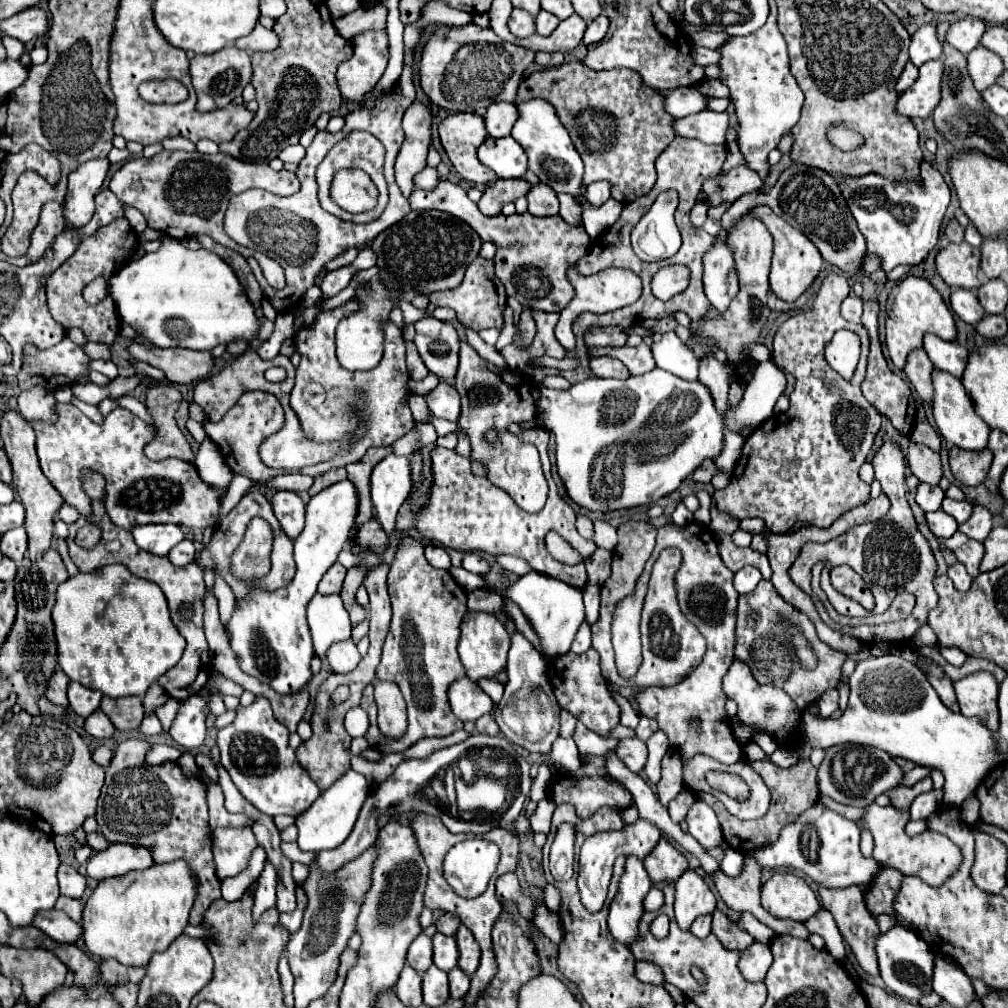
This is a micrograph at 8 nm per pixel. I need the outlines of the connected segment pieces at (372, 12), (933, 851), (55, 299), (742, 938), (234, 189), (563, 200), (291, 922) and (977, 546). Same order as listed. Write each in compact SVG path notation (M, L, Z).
M377 5L369 8L360 7L346 17L334 19L334 27L338 29L338 33L342 37L348 39L348 37L364 33L368 29L384 29L386 27L386 15L388 15L388 9L384 5L378 7L378 12Z
M872 803L872 805L868 805L864 817L856 823L860 829L866 829L872 833L872 837L874 837L874 855L872 857L880 863L880 867L898 869L902 875L916 875L932 887L944 885L944 881L948 881L960 869L962 851L948 837L944 837L940 833L924 831L922 835L908 837L904 833L904 827L908 821L910 821L908 811L900 813L892 805L878 807L876 803Z
M118 219L106 227L100 227L94 235L84 239L82 245L78 247L78 251L60 269L56 269L48 277L46 297L48 297L48 309L50 309L52 317L66 331L70 327L80 327L84 331L84 335L88 337L88 341L100 341L100 343L110 345L120 331L120 325L118 325L120 321L118 321L114 303L110 297L106 297L98 305L88 305L82 299L82 289L98 275L104 275L108 279L120 265L126 263L126 259L132 259L136 249L138 249L138 235L130 227L128 219Z
M718 909L712 915L712 933L716 935L716 939L720 939L720 943L728 949L734 951L744 951L752 945L752 935L746 933L744 929L740 929L736 923L732 923L724 913L720 913Z
M162 151L152 159L132 159L124 163L112 177L110 189L130 207L136 207L144 217L148 227L158 229L174 239L190 239L196 235L208 235L216 243L238 251L244 257L254 257L268 281L274 289L284 287L284 271L282 267L270 257L258 257L258 251L242 247L234 243L222 227L226 203L232 195L242 193L246 189L266 189L276 195L294 195L300 189L298 177L288 171L274 171L266 163L242 163L226 153L216 155L202 155L198 151L184 153L184 151Z
M558 193L558 199L560 199L560 215L564 217L566 223L574 225L574 223L580 223L580 203L574 195L568 195L568 193Z
M302 887L296 889L296 909L292 913L282 913L280 915L280 923L290 931L290 934L294 931L298 931L300 923L302 923L302 917L304 917L304 911L306 911L306 891Z
M956 531L956 535L952 535L950 539L944 539L942 543L956 555L956 559L960 563L966 565L966 569L972 577L976 577L980 573L978 565L984 555L984 545L980 541L974 541L970 537L966 537L962 531Z

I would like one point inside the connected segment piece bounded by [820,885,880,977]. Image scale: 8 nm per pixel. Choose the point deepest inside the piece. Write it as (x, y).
(858, 928)

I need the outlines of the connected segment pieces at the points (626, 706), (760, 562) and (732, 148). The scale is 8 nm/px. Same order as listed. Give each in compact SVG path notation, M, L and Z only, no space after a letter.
M606 680L606 682L615 701L618 701L618 705L620 705L620 723L622 723L622 725L626 725L626 727L630 727L630 729L636 729L636 725L638 725L638 721L640 721L640 717L638 717L636 709L634 709L634 707L624 699L624 697L612 690L608 680Z
M722 535L718 537L718 551L720 551L720 557L724 561L724 565L736 573L740 571L744 565L754 565L756 569L760 569L762 577L764 579L770 579L772 577L772 569L770 569L770 563L768 563L768 557L760 551L754 551L752 547L736 547L730 539L730 535Z
M733 141L732 143L728 144L726 151L727 151L727 156L722 167L723 173L728 172L730 169L736 166L745 164L745 160L739 150L739 146L736 141Z

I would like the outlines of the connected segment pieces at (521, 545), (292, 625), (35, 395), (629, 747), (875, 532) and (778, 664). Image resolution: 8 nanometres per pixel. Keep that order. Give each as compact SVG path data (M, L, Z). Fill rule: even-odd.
M512 423L508 431L512 431L514 435L520 435L520 439L536 445L536 449L540 451L544 475L546 475L548 485L550 485L546 507L540 513L526 513L524 509L520 509L512 501L512 497L504 489L492 485L488 479L474 477L470 473L470 459L458 455L456 451L450 451L444 447L434 447L430 451L434 481L430 487L428 503L420 511L416 511L416 515L414 515L416 517L416 529L428 541L440 543L440 545L456 549L456 551L480 551L480 553L490 553L490 555L508 553L508 555L526 559L534 571L544 573L544 575L554 577L554 579L560 579L560 581L564 581L576 589L584 589L584 585L588 583L588 573L586 573L584 565L580 563L576 567L568 567L568 565L552 559L544 547L544 535L548 531L556 531L564 539L568 539L570 545L574 549L578 549L584 559L596 551L596 545L592 541L578 535L578 531L574 527L576 513L560 497L556 483L550 475L550 461L548 461L548 453L546 453L548 431L544 427L522 427L516 423Z
M348 479L334 483L334 485L326 487L324 491L320 491L318 495L314 495L310 499L310 503L306 505L306 527L294 539L296 575L294 575L292 583L288 587L276 589L272 593L262 591L262 589L254 589L252 593L246 595L246 599L240 605L236 605L236 611L228 623L228 629L232 635L230 647L236 653L240 667L248 667L248 671L256 671L256 677L262 683L268 683L280 695L292 695L296 691L302 691L312 679L310 659L314 655L314 649L312 649L310 629L306 623L306 605L316 595L316 585L322 579L322 575L328 571L328 567L332 567L336 563L338 553L346 545L350 531L356 525L356 515L358 515L358 491L356 491L356 485Z
M34 387L30 391L22 391L18 397L18 411L28 421L56 421L56 399L44 387Z
M622 739L614 751L616 751L616 757L618 757L630 771L640 773L640 771L644 769L648 751L646 751L646 743L642 743L640 739Z
M886 441L880 451L876 453L876 457L872 459L872 467L876 471L876 479L882 485L882 491L886 495L890 495L890 509L888 513L876 521L876 523L866 523L866 525L856 525L852 529L848 529L846 533L842 533L840 537L818 545L818 543L808 543L802 547L802 553L798 555L798 559L792 563L790 567L790 577L792 581L800 587L802 579L810 579L810 569L814 563L824 561L824 569L822 569L822 589L828 595L830 601L844 601L844 597L830 585L830 569L834 565L850 565L858 575L882 575L882 579L878 579L876 583L868 581L868 587L872 589L872 593L876 597L894 597L896 595L896 583L902 585L904 591L914 593L916 597L916 607L910 613L910 617L906 617L904 621L896 621L896 623L886 623L886 625L878 625L878 627L870 627L870 633L854 633L850 631L850 635L860 637L862 641L890 641L890 643L908 643L910 637L928 621L928 613L938 605L938 593L932 585L932 579L936 575L936 559L932 555L930 543L926 541L926 537L916 529L916 521L914 515L910 511L910 505L906 501L906 485L904 485L904 471L906 471L906 461L904 461L904 453L900 451L900 447L892 441Z
M762 579L758 583L756 591L738 599L734 659L740 663L746 663L750 667L754 679L760 685L776 685L776 687L784 689L800 709L806 709L824 691L834 689L838 685L840 667L846 659L846 653L834 651L826 643L822 643L816 637L814 623L804 613L794 609L790 603L786 603L770 581ZM780 615L788 617L788 623L792 623L792 627L800 627L800 631L804 631L804 637L808 639L808 643L812 643L812 651L816 651L816 659L818 659L816 669L808 671L808 669L800 667L800 663L796 663L796 655L792 655L792 649L788 647L788 631L784 631L784 627L780 627L780 623L776 623L776 619L780 619Z

